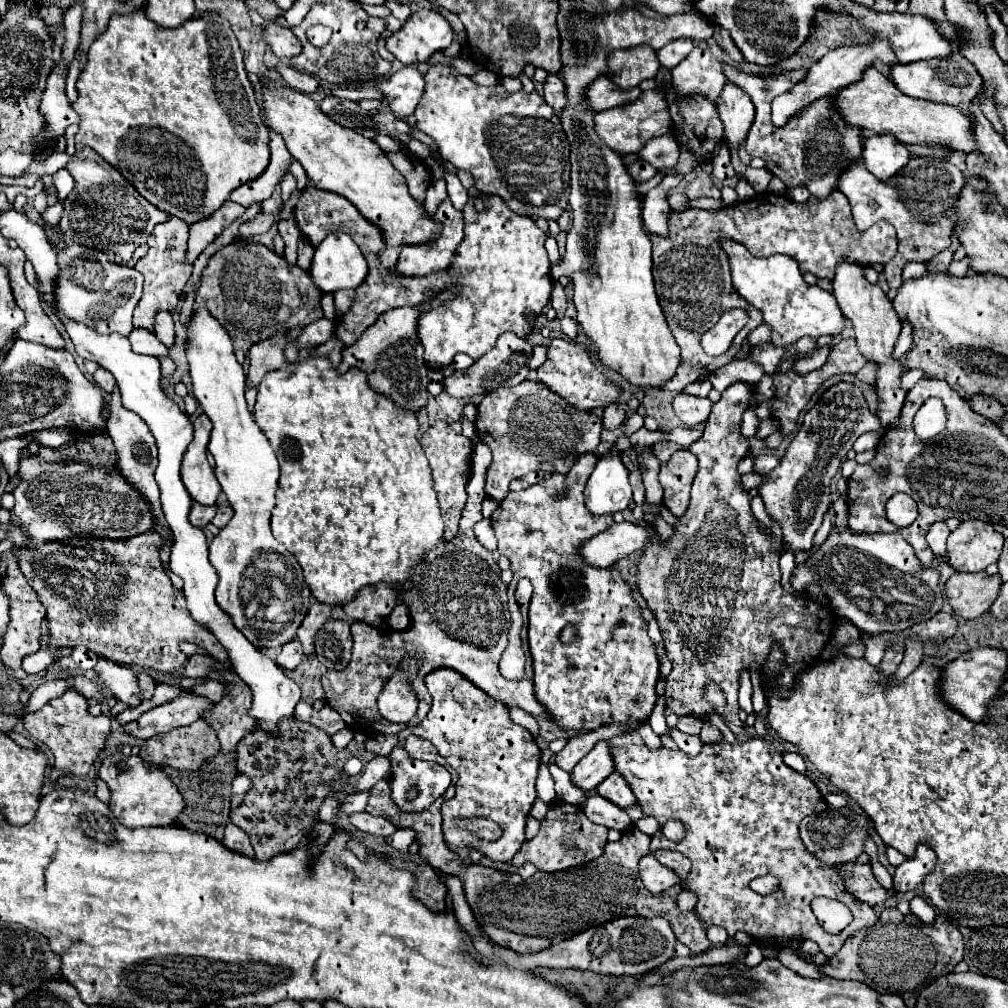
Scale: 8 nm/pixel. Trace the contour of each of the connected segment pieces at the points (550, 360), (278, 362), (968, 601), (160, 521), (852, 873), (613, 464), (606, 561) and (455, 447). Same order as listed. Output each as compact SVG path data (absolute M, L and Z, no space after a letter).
M566 339L550 341L546 361L536 369L536 373L538 373L540 383L544 383L550 391L564 397L572 407L576 407L580 411L592 411L596 407L606 407L614 399L618 399L618 395L622 393L616 385L606 381L606 377L590 361L590 357L582 345L578 345L574 341L566 341Z
M278 335L278 337L270 337L268 341L260 341L252 345L246 387L258 387L268 371L276 371L286 365L286 357L284 357L286 343L288 343L288 335Z
M984 571L954 573L944 585L944 595L956 615L962 619L976 619L996 601L1000 585L1000 575L986 575Z
M118 389L112 393L112 403L110 403L110 421L108 421L108 435L112 437L114 441L114 447L116 447L116 455L118 455L118 463L116 467L120 469L120 475L148 501L150 505L150 513L154 517L154 523L162 527L164 535L162 535L162 543L158 549L164 549L166 545L172 543L172 537L168 535L170 533L170 527L166 525L164 521L164 515L162 515L162 507L160 507L160 489L158 489L158 483L154 479L154 469L156 469L156 441L148 429L148 425L144 425L144 421L140 421L140 417L136 417L136 413L128 413L128 409L124 409L120 405L120 393Z
M844 863L838 867L838 873L840 879L844 881L846 891L854 895L860 903L874 907L874 905L882 905L888 899L886 889L874 879L870 865Z
M620 453L598 459L598 465L586 483L584 497L592 515L614 515L616 511L624 511L628 507L632 487Z
M622 521L584 541L578 547L578 555L590 567L608 569L620 559L640 551L648 543L650 535L652 529L648 529L644 523Z
M436 421L434 425L428 427L428 431L422 435L420 445L430 461L432 467L432 477L434 477L434 489L438 493L438 503L442 511L442 519L446 525L444 539L452 541L458 535L458 521L462 515L462 509L466 505L466 483L470 479L470 457L472 457L472 441L464 435L454 433L454 429L444 423Z

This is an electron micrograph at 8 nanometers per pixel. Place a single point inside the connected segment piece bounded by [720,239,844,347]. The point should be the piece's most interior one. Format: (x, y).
(774, 285)

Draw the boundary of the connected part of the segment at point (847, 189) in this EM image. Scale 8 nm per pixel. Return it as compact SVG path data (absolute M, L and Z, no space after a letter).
M914 157L908 161L908 165L904 169L900 169L900 173L896 173L894 177L880 181L876 179L872 173L868 173L868 169L864 167L862 161L856 161L852 165L846 167L846 171L840 175L838 179L838 191L844 193L850 201L852 207L852 217L854 223L860 232L872 227L876 221L888 221L890 225L894 225L896 235L898 235L898 253L892 261L888 261L884 265L884 275L886 281L890 285L890 289L898 289L900 281L902 281L902 269L908 261L920 261L920 263L928 263L936 253L944 251L950 247L950 233L952 233L952 205L956 205L956 197L960 195L960 189L964 185L964 175L960 169L956 169L952 163L948 161L932 161L928 157Z

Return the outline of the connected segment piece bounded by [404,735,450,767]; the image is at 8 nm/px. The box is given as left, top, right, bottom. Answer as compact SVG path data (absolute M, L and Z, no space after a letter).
M410 735L410 737L406 739L404 748L411 757L418 757L420 760L432 761L438 763L438 765L450 767L450 765L444 761L444 757L434 749L434 745L432 745L430 741L424 741L424 739L420 739L420 737Z

